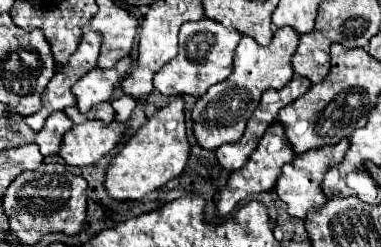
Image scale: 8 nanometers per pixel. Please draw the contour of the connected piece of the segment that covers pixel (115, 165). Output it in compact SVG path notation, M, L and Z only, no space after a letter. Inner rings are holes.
M183 96L173 98L171 104L161 108L149 118L125 144L125 148L111 160L107 170L105 188L115 200L141 200L147 192L163 186L165 182L179 176L189 160L191 144L185 128L185 100Z

